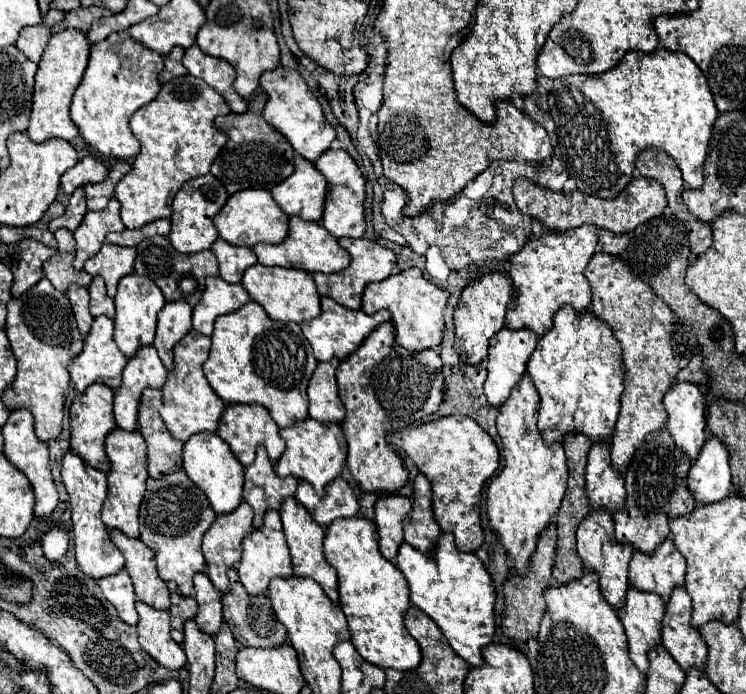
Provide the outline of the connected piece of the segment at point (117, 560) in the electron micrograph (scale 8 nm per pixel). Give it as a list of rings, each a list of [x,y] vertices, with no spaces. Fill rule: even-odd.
[[[67,452],[61,460],[61,476],[71,498],[71,520],[73,520],[73,540],[75,540],[75,558],[79,568],[91,578],[105,578],[123,568],[123,554],[109,538],[109,530],[101,522],[101,506],[107,498],[107,476],[89,464],[85,464],[77,454]]]

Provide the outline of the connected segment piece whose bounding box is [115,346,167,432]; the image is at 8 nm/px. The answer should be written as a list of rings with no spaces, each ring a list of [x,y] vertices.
[[[153,346],[137,350],[137,356],[127,360],[123,370],[123,382],[115,390],[115,420],[123,430],[137,430],[137,408],[141,390],[147,386],[161,388],[167,378],[167,368],[157,356]]]

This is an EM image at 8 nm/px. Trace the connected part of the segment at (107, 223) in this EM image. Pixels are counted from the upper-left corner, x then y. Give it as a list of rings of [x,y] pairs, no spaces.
[[[111,198],[105,210],[87,212],[81,226],[73,232],[77,240],[77,256],[75,256],[75,270],[83,270],[87,258],[91,258],[103,244],[107,232],[123,232],[125,226],[119,218],[119,202]]]

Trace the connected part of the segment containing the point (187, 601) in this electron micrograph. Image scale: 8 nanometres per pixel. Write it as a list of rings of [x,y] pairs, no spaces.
[[[167,582],[171,592],[171,638],[181,644],[183,642],[183,622],[197,614],[197,602],[191,596],[183,596],[177,590],[175,582]]]

